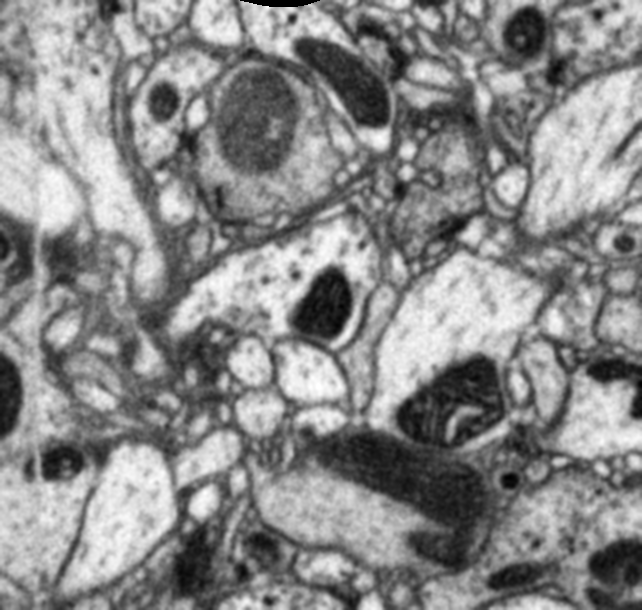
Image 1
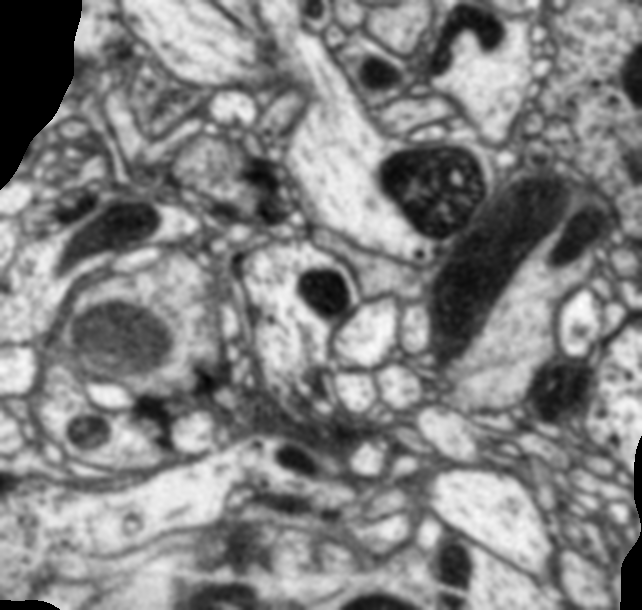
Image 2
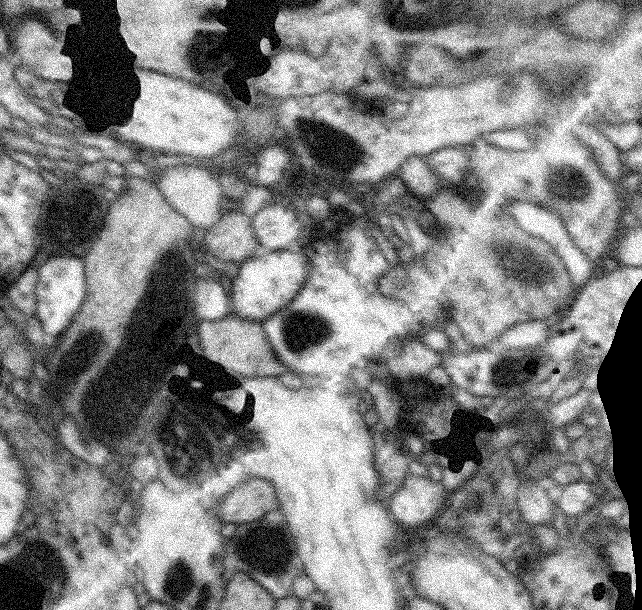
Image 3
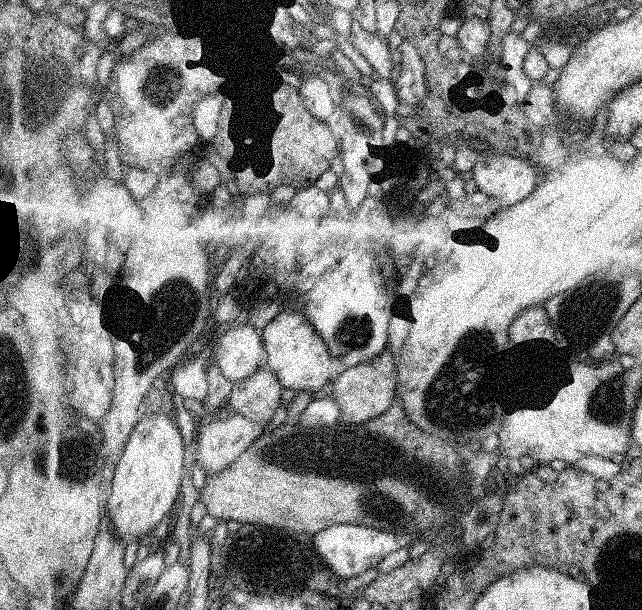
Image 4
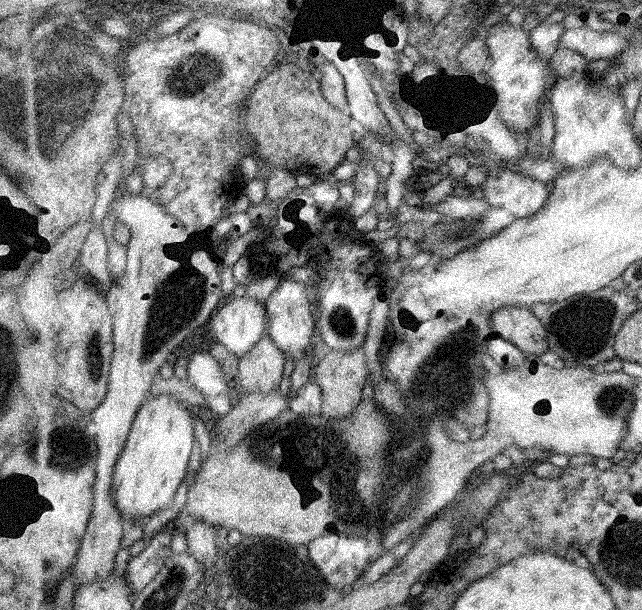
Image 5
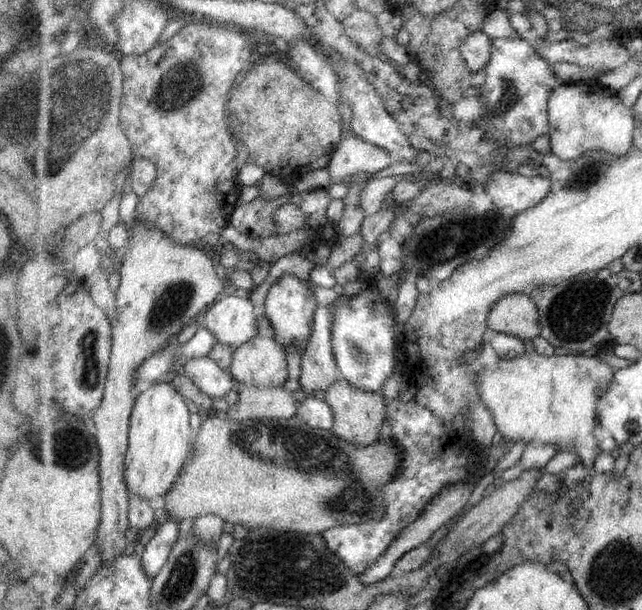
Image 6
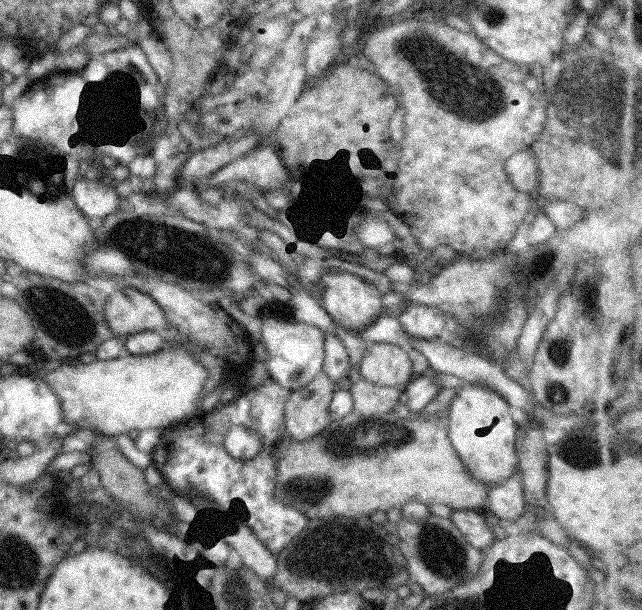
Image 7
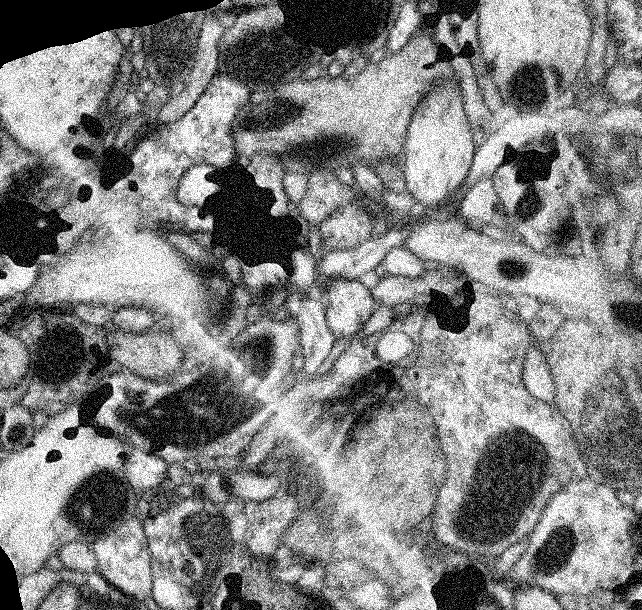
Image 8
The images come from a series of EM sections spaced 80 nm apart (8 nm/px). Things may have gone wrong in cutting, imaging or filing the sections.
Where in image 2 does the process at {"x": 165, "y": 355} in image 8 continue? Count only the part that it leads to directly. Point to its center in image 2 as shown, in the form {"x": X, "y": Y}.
{"x": 405, "y": 114}

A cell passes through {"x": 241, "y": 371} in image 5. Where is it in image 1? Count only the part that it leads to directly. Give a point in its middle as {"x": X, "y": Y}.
{"x": 260, "y": 414}

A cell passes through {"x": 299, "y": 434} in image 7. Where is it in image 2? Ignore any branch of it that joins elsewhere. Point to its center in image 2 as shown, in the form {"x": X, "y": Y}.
{"x": 375, "y": 272}

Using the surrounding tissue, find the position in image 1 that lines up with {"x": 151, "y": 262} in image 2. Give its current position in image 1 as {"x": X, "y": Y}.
{"x": 334, "y": 132}

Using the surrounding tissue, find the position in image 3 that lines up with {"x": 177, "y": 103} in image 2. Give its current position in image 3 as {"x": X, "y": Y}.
{"x": 469, "y": 502}

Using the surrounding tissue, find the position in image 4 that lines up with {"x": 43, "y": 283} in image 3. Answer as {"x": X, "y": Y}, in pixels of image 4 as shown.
{"x": 337, "y": 573}

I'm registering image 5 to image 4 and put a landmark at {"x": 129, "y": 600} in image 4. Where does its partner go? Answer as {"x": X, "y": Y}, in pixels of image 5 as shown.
{"x": 122, "y": 594}

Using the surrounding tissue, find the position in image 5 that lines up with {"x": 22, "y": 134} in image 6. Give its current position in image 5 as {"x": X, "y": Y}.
{"x": 11, "y": 130}

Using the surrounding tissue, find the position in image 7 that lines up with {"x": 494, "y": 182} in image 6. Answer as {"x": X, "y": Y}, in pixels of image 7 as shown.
{"x": 124, "y": 186}

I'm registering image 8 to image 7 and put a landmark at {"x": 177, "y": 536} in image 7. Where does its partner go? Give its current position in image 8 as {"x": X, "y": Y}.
{"x": 130, "y": 118}

